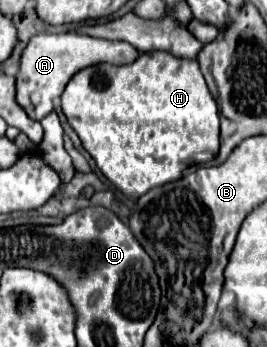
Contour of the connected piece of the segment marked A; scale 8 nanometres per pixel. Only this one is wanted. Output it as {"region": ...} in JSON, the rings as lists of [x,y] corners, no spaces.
{"region":[[[66,32],[66,34],[40,34],[28,42],[28,48],[20,60],[20,72],[16,78],[18,90],[18,104],[26,110],[26,114],[34,120],[42,120],[48,112],[54,110],[54,102],[64,92],[68,80],[94,64],[110,62],[114,66],[124,66],[134,62],[140,52],[128,42],[110,42],[94,36],[86,36],[80,32]]]}

